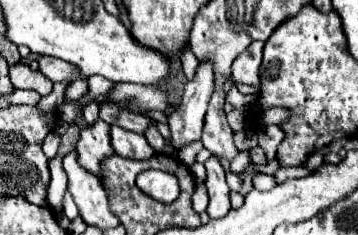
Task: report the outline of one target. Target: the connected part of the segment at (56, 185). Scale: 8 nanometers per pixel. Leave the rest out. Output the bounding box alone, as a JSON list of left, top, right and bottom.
[49,156,67,216]

